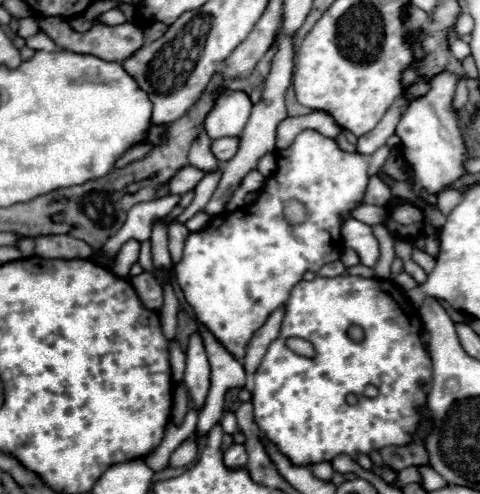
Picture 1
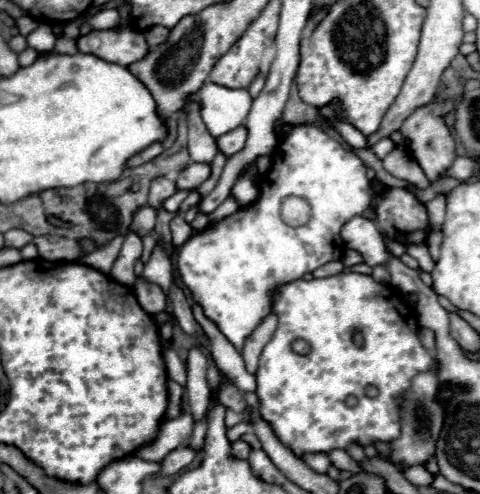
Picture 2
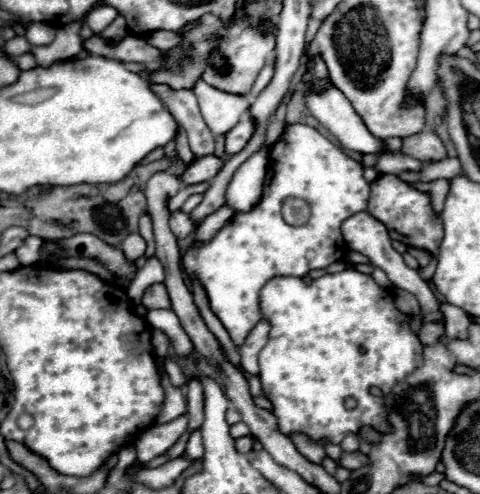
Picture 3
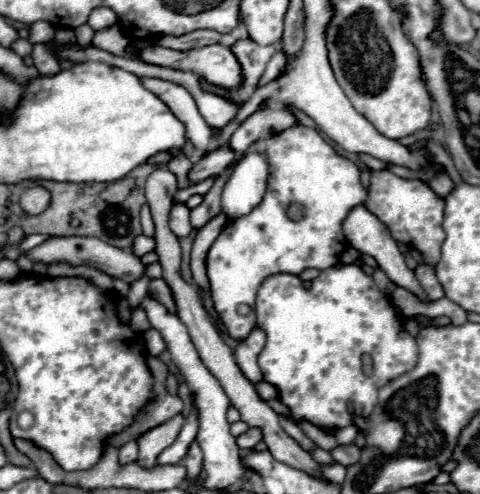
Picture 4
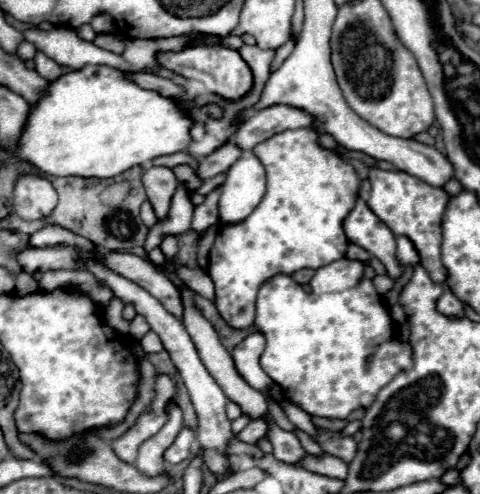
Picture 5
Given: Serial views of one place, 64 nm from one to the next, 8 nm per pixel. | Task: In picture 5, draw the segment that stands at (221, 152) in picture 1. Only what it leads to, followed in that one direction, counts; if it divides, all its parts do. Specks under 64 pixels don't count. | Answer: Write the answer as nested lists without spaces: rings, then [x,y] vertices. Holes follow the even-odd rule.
[[[286,104],[268,106],[258,112],[254,112],[248,120],[242,122],[238,132],[234,134],[234,142],[250,152],[256,144],[268,140],[270,136],[284,132],[284,130],[296,130],[296,128],[314,128],[316,120],[308,112],[300,108],[292,108]]]

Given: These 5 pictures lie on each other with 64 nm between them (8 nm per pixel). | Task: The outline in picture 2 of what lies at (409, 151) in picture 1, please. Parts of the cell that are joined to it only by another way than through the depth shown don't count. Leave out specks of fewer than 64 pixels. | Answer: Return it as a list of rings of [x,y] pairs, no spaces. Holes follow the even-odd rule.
[[[436,104],[418,108],[400,128],[410,140],[410,152],[422,166],[428,180],[438,180],[454,160],[454,138],[446,122],[434,114]]]

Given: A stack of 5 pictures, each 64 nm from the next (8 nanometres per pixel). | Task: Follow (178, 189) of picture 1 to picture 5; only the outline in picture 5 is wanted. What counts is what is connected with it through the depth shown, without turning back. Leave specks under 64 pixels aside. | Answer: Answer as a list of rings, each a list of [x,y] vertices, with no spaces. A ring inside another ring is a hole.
[[[226,142],[226,144],[222,144],[218,150],[214,150],[210,156],[206,156],[206,158],[200,162],[198,174],[200,174],[202,180],[212,178],[212,176],[216,176],[216,174],[222,174],[222,172],[226,172],[240,156],[242,156],[242,150],[240,150],[234,142]]]

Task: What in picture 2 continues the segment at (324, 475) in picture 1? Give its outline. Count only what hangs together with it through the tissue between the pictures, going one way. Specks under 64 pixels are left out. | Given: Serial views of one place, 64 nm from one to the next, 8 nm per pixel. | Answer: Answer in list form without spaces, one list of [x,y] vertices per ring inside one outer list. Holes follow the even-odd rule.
[[[310,452],[310,454],[304,454],[304,462],[310,466],[310,468],[314,468],[316,472],[326,472],[328,470],[328,466],[330,466],[330,460],[328,460],[328,456],[324,454],[324,452]]]

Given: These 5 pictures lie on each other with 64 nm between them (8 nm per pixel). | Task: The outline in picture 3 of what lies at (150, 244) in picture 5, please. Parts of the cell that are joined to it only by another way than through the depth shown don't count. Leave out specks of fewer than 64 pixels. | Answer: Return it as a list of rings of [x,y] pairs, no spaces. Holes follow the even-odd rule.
[[[176,210],[176,212],[170,214],[170,228],[172,228],[172,232],[174,232],[176,238],[186,238],[188,234],[194,232],[192,220],[190,220],[188,214],[182,212],[182,210]],[[132,234],[132,236],[128,236],[124,240],[124,244],[120,248],[124,250],[124,254],[126,254],[128,260],[138,260],[140,256],[144,256],[146,242],[144,242],[144,238],[140,234]]]

